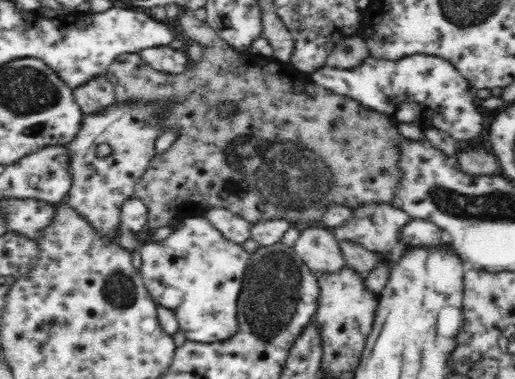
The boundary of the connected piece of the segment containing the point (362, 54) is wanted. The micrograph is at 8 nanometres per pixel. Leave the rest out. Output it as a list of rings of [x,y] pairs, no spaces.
[[[358,35],[347,37],[336,44],[332,53],[326,58],[326,65],[340,70],[352,70],[360,66],[370,56],[366,43]]]

